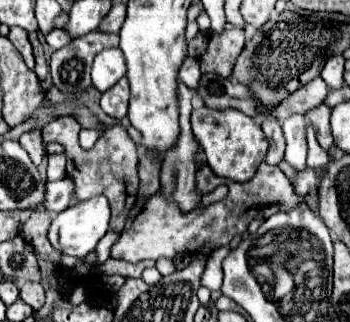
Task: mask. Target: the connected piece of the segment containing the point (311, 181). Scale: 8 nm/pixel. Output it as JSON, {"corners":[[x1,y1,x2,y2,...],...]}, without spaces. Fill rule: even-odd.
{"corners":[[280,162,280,170,288,176,288,180,292,180,294,190,304,196,304,194,314,194,316,192,316,184,318,184,318,176,314,170,304,170,304,172,296,172,292,170,292,166,288,166,286,162]]}

